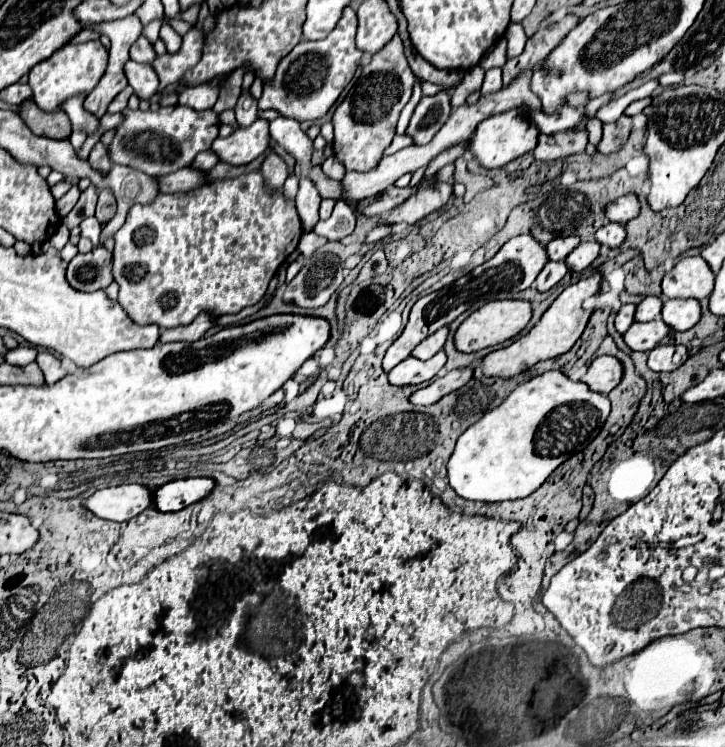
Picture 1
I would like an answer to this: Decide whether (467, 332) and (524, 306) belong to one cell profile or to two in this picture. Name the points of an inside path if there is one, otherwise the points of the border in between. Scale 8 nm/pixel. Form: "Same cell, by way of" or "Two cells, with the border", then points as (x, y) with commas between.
Same cell, by way of (495, 322)

